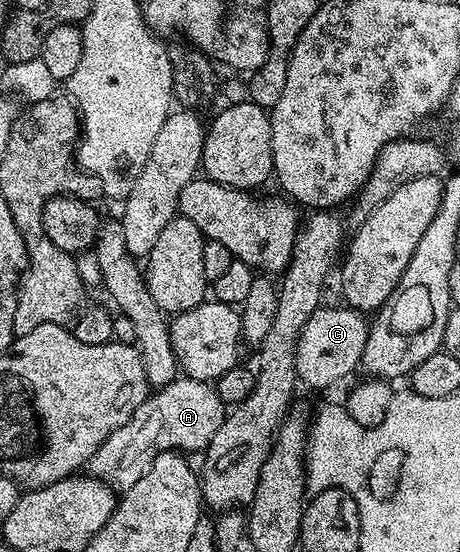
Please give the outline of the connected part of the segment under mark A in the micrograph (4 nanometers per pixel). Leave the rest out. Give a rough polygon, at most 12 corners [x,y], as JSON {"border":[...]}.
{"border":[[204,380],[151,391],[92,454],[136,486],[161,452],[201,453],[228,408]]}

